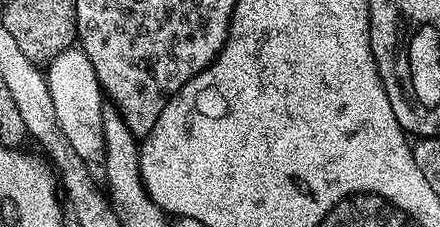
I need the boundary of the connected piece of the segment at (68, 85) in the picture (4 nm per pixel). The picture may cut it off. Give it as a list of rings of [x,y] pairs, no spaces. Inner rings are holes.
[[[73,45],[58,53],[52,62],[47,64],[46,78],[50,89],[50,101],[54,101],[54,113],[66,141],[74,145],[78,157],[89,161],[99,160],[104,153],[104,134],[102,117],[106,110],[106,99],[100,89],[100,82],[94,73],[94,65],[79,46]]]

